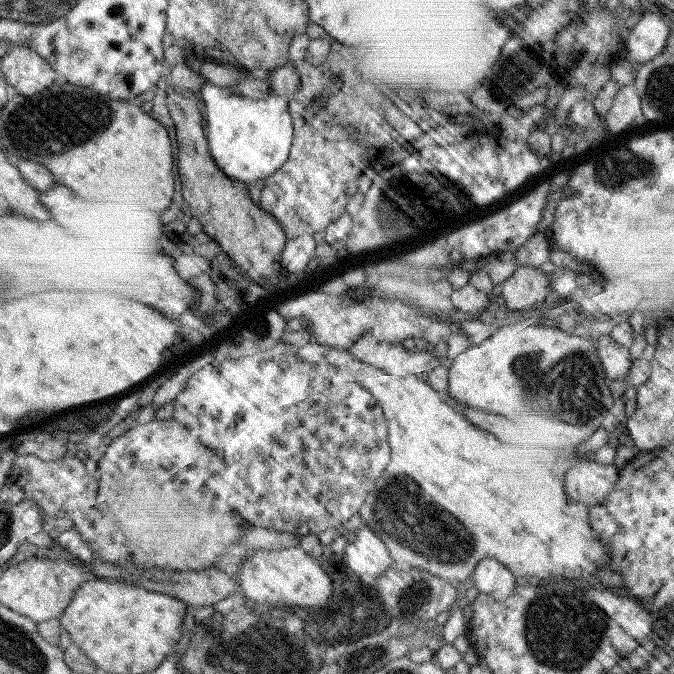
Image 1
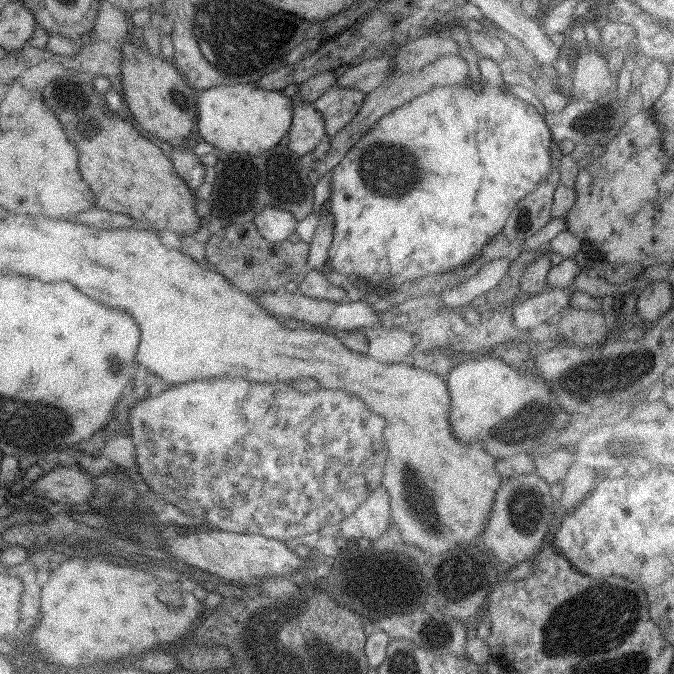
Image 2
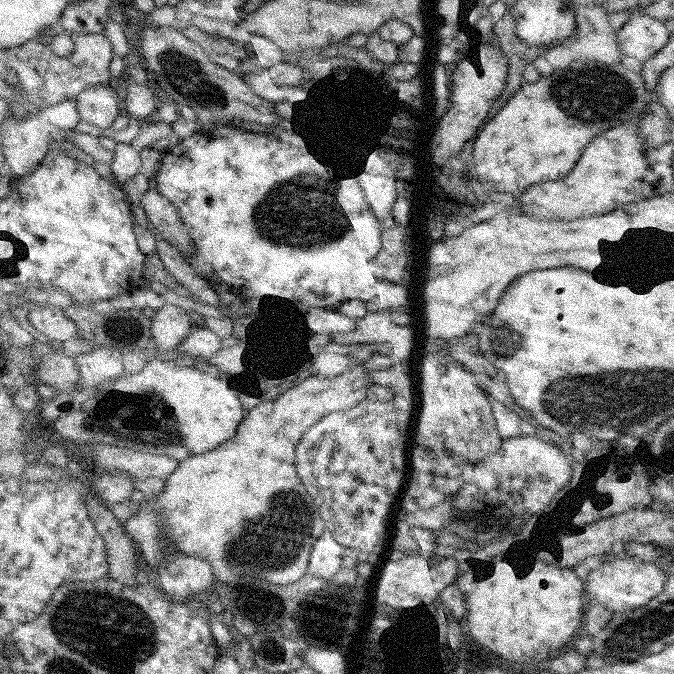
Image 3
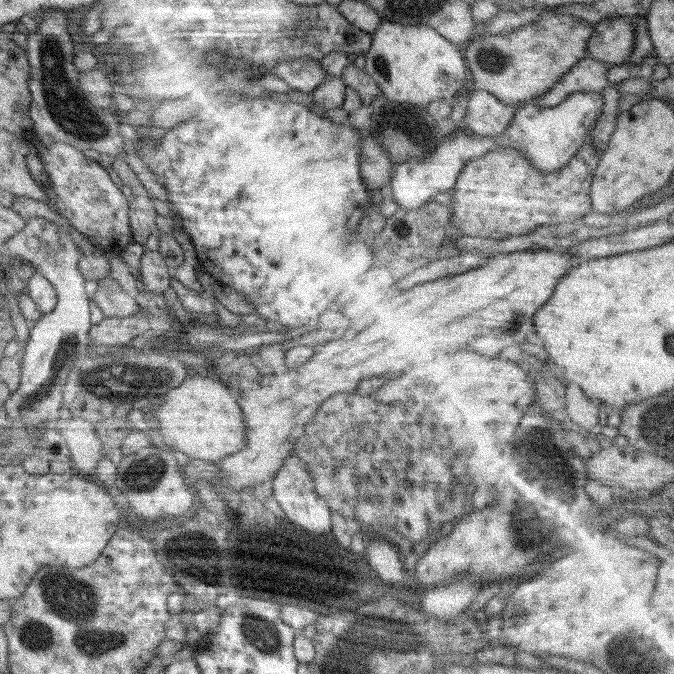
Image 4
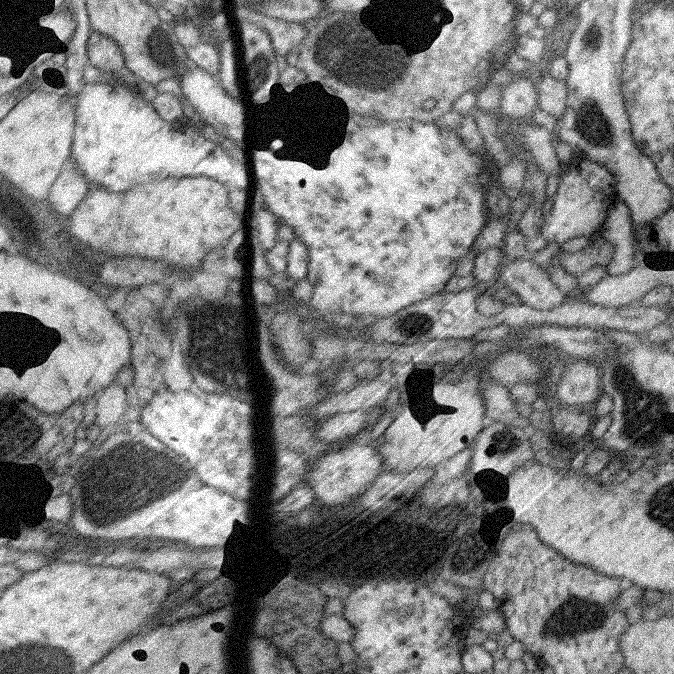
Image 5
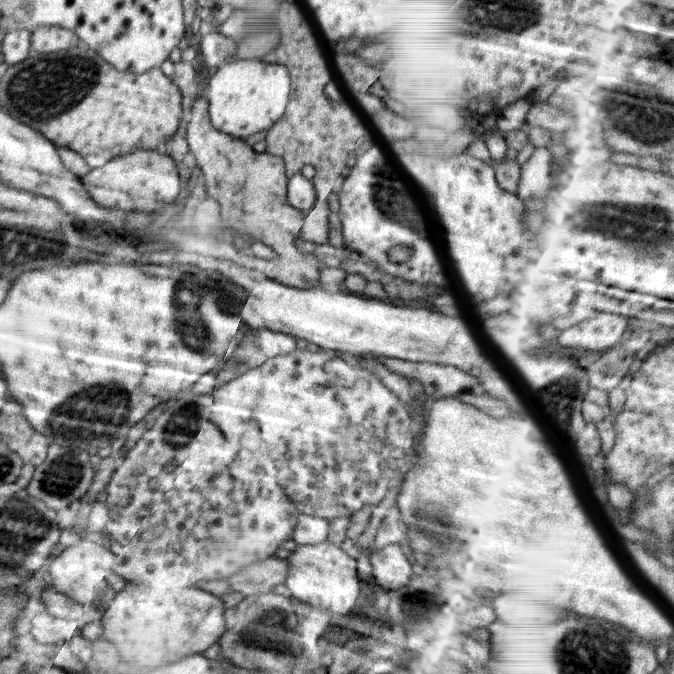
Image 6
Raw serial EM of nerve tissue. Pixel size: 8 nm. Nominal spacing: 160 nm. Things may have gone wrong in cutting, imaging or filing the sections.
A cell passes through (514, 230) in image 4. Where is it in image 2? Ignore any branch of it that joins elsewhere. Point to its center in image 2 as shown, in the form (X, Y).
(131, 175)

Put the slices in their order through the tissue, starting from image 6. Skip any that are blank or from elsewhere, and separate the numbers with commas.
6, 1, 3, 2, 4, 5

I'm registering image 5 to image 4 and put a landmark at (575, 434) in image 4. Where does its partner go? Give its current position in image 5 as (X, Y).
(106, 465)

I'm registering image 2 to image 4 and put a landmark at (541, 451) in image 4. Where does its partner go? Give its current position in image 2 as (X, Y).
(100, 470)

